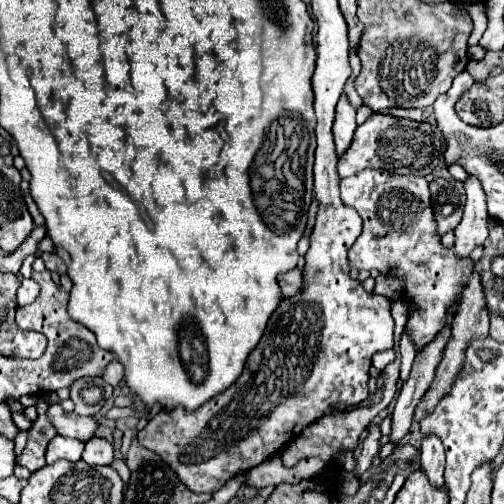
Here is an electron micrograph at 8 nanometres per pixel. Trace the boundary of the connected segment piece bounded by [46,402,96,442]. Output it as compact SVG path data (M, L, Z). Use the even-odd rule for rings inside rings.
M58 402L48 406L46 416L52 422L52 426L58 430L60 436L80 438L82 442L86 442L96 432L96 420L92 416L78 416L74 412L64 412Z

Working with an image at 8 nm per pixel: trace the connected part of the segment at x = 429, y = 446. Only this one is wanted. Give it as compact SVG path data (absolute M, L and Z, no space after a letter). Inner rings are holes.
M430 434L422 440L422 464L420 464L420 468L422 466L424 466L424 472L428 472L428 478L432 480L432 484L440 486L444 482L444 466L446 466L444 446L442 446L442 440L434 434Z

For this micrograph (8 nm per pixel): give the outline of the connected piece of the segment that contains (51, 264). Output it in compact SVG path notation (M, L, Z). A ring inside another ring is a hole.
M44 252L44 254L40 254L40 258L44 260L44 264L46 264L46 268L48 268L50 272L56 272L56 274L66 272L66 264L62 262L62 258L60 258L58 254L54 254L54 252Z

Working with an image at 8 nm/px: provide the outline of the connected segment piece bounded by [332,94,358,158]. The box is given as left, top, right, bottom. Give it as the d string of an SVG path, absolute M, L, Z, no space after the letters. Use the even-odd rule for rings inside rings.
M340 96L340 102L336 106L336 120L334 120L334 144L336 144L336 156L340 158L342 152L346 152L346 148L350 148L352 138L354 138L354 130L356 130L356 108L352 108L346 100L346 96Z

